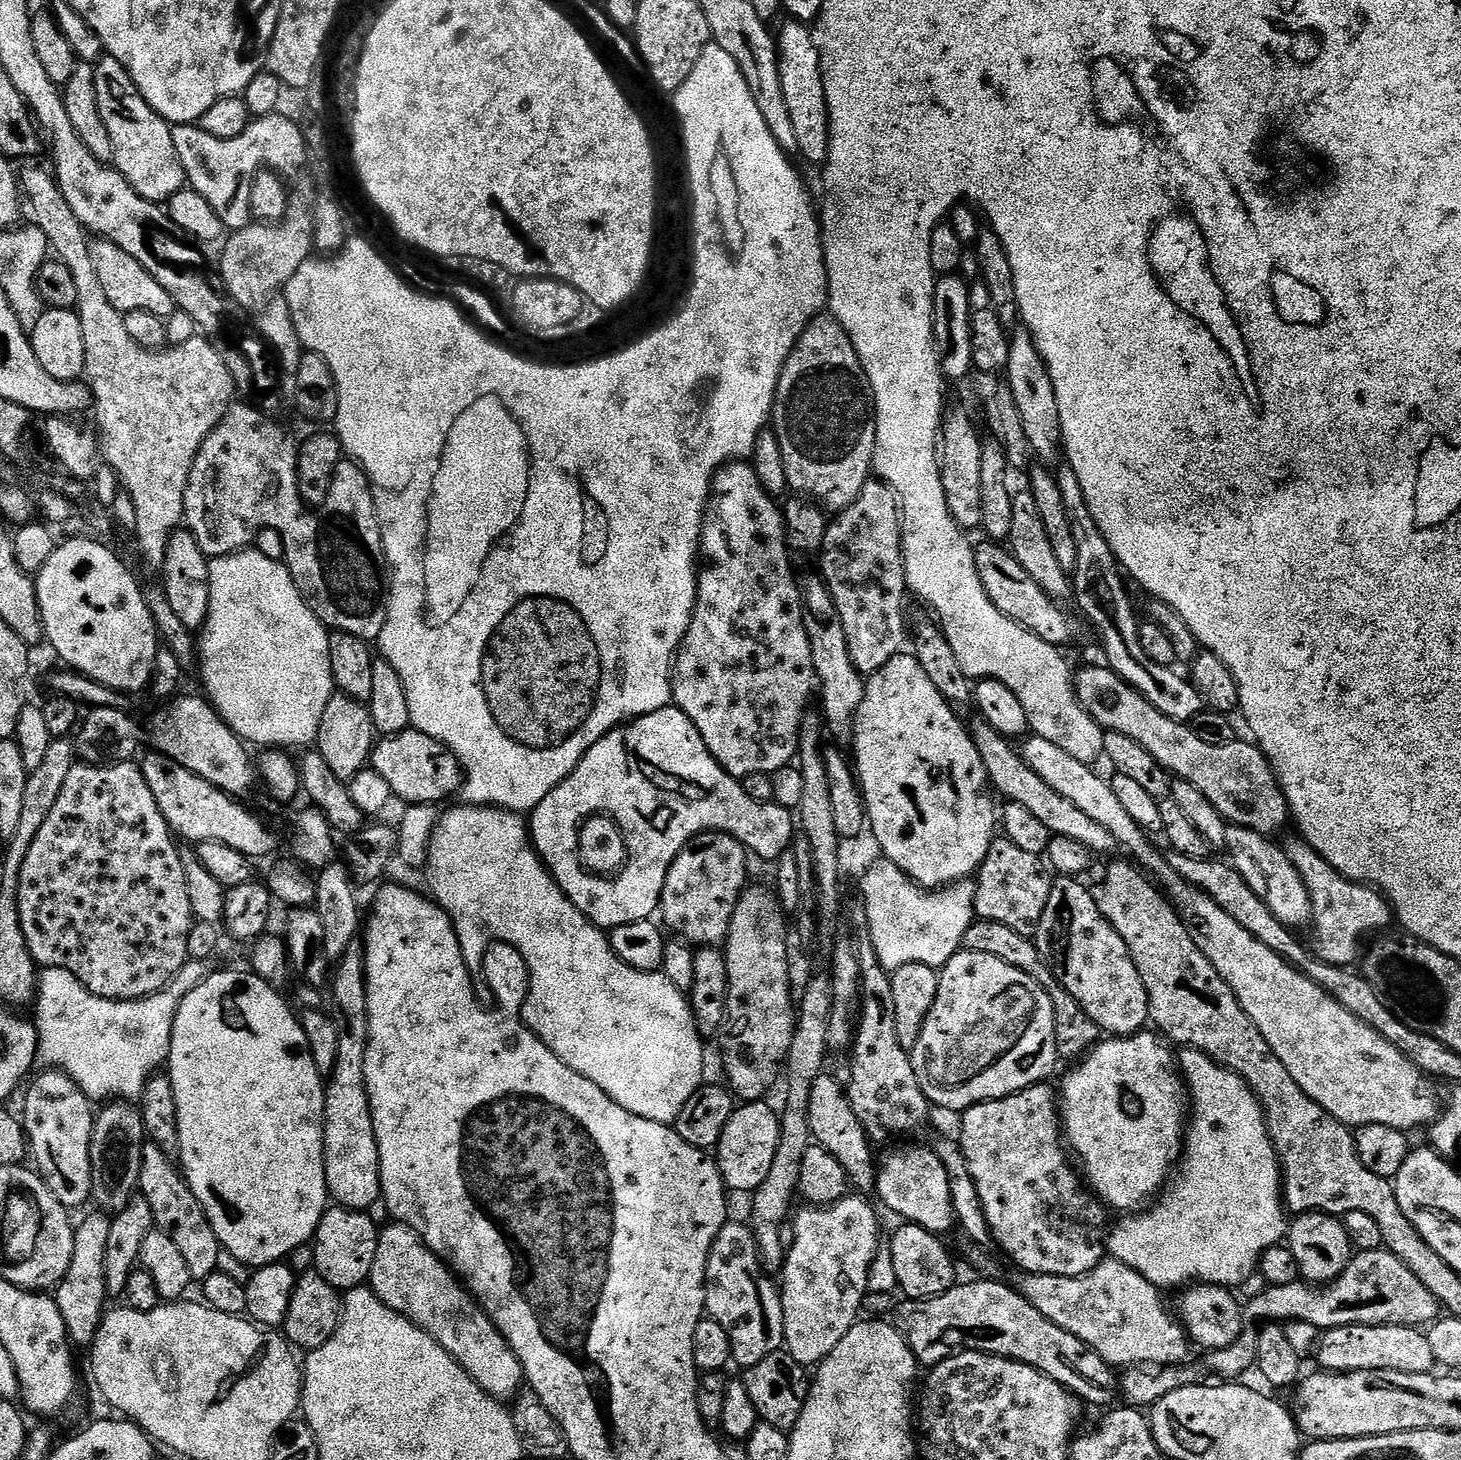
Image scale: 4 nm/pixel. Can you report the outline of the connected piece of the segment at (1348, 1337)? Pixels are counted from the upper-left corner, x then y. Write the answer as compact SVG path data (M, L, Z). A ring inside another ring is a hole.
M1375 1324L1374 1326L1338 1326L1321 1335L1314 1353L1325 1372L1405 1372L1431 1373L1434 1368L1427 1335L1411 1324Z

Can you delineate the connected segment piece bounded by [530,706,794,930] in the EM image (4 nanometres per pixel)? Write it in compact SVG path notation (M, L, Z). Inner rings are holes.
M675 706L638 716L634 720L621 724L619 728L613 728L601 740L594 742L594 746L590 746L590 750L580 759L573 772L557 788L550 790L550 794L546 794L546 798L542 798L539 806L533 808L530 813L532 847L536 849L543 864L548 867L549 874L555 878L556 885L563 890L566 898L570 898L570 902L574 902L574 906L578 906L578 910L582 910L582 914L586 914L586 918L590 918L605 930L626 926L628 923L636 923L639 920L652 920L657 915L664 889L664 879L674 858L678 858L681 850L694 837L701 836L704 832L724 832L728 836L733 836L753 857L761 856L764 860L775 862L780 859L782 853L789 851L794 843L794 816L789 809L778 806L775 802L763 804L762 801L750 798L746 794L743 783L737 777L730 775L712 757L702 734L698 734L694 722L690 722L690 718L686 718L684 711Z

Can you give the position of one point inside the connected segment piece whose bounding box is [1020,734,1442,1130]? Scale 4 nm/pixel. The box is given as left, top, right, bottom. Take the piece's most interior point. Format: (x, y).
(1347, 1067)

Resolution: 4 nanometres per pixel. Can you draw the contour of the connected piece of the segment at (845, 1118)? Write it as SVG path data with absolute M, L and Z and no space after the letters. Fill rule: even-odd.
M831 1074L818 1078L814 1090L810 1090L810 1106L808 1107L808 1125L815 1143L822 1145L838 1162L842 1162L842 1170L846 1170L848 1183L857 1193L868 1194L875 1189L878 1171L877 1157L872 1157L873 1141L869 1140L862 1122L854 1114L848 1101L848 1094L843 1083L839 1084Z

